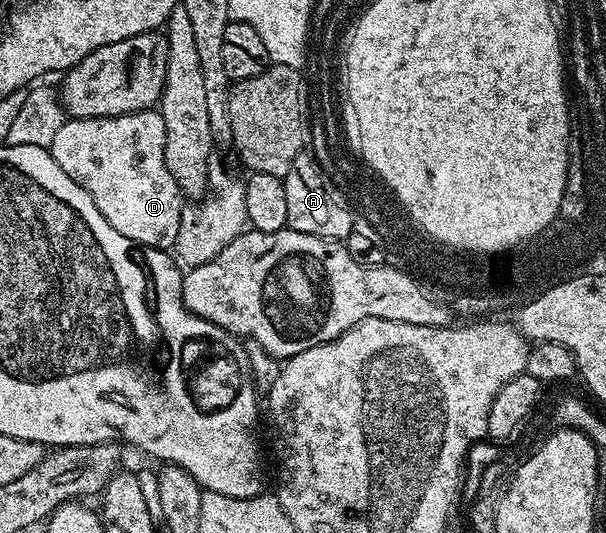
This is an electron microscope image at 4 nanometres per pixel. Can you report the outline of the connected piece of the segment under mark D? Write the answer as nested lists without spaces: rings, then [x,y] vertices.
[[[160,110],[132,112],[105,118],[66,118],[55,133],[49,152],[95,201],[95,209],[123,237],[142,247],[169,249],[177,242],[183,196],[165,164],[165,125]]]

